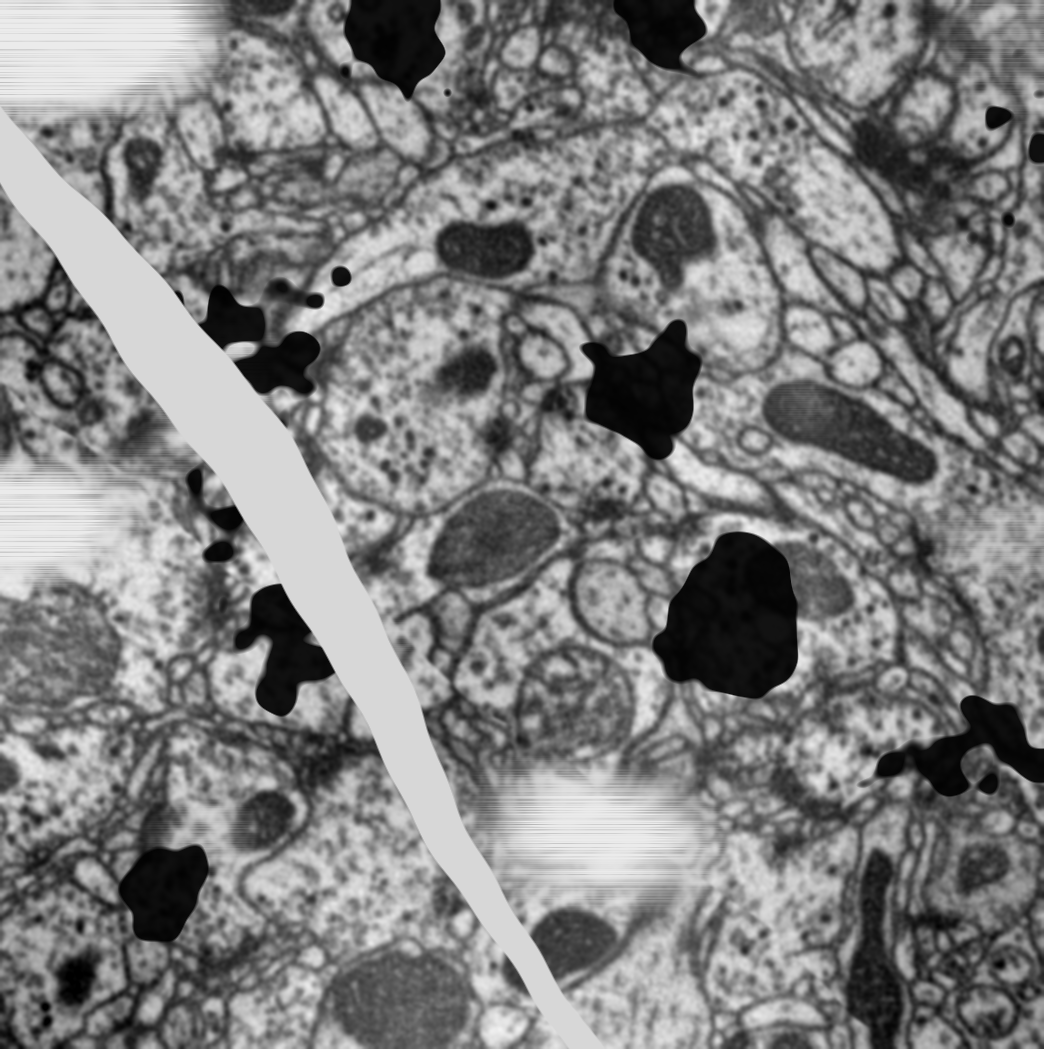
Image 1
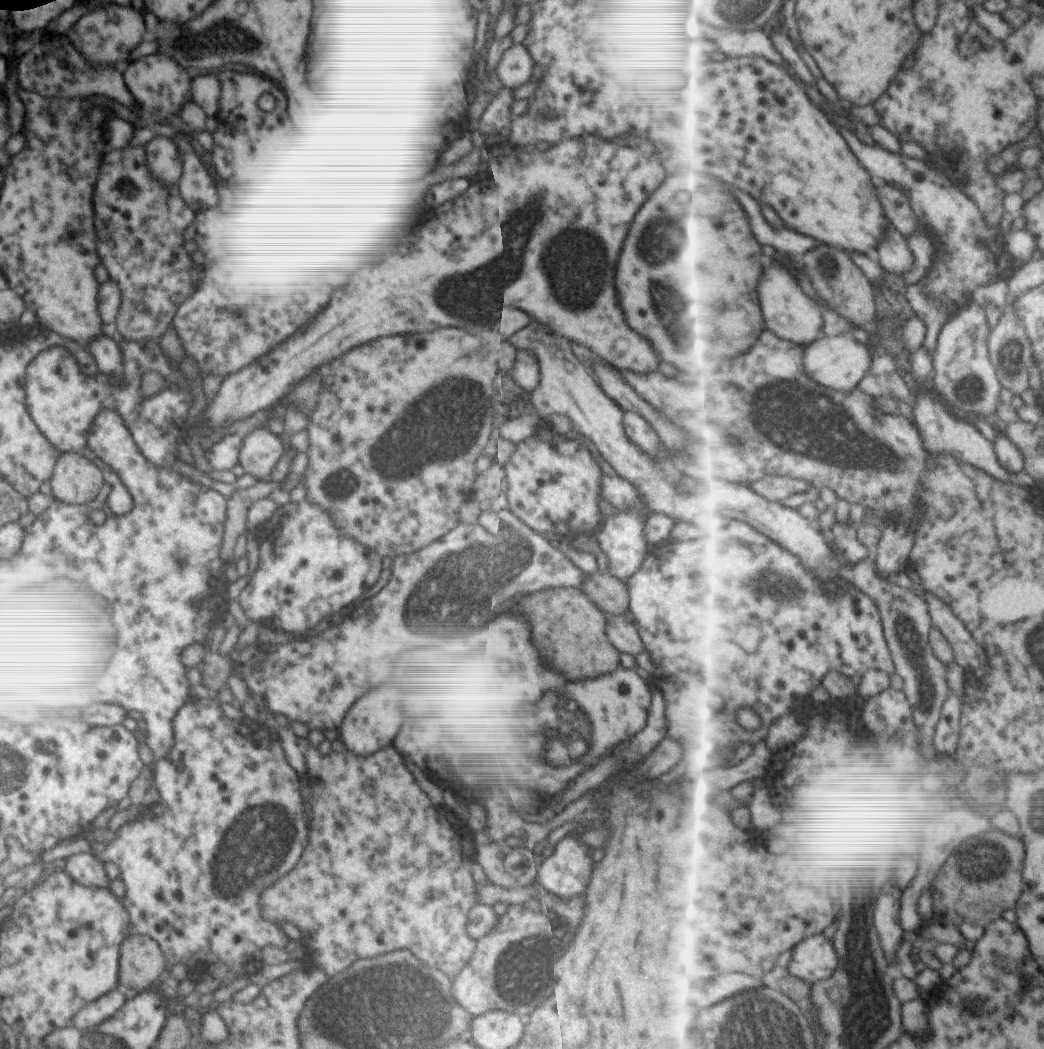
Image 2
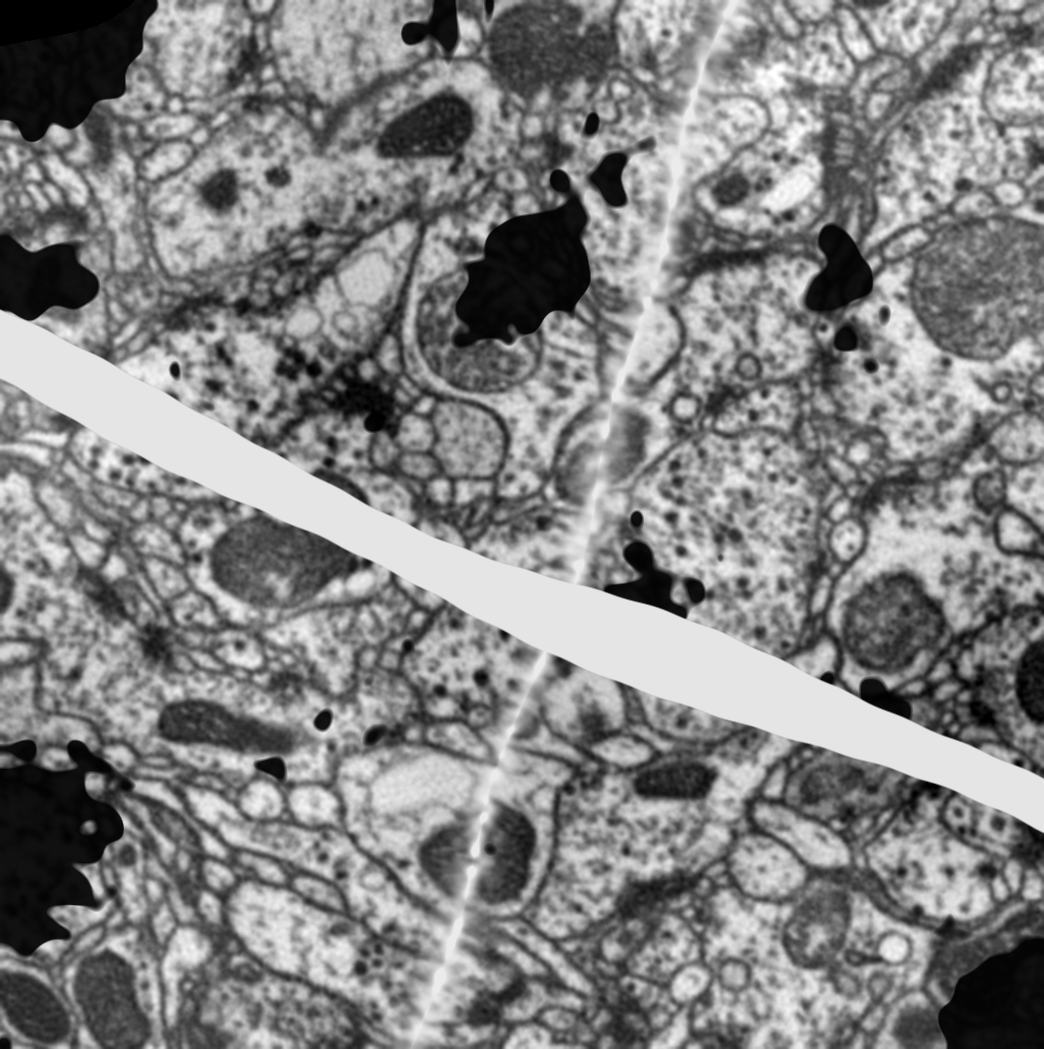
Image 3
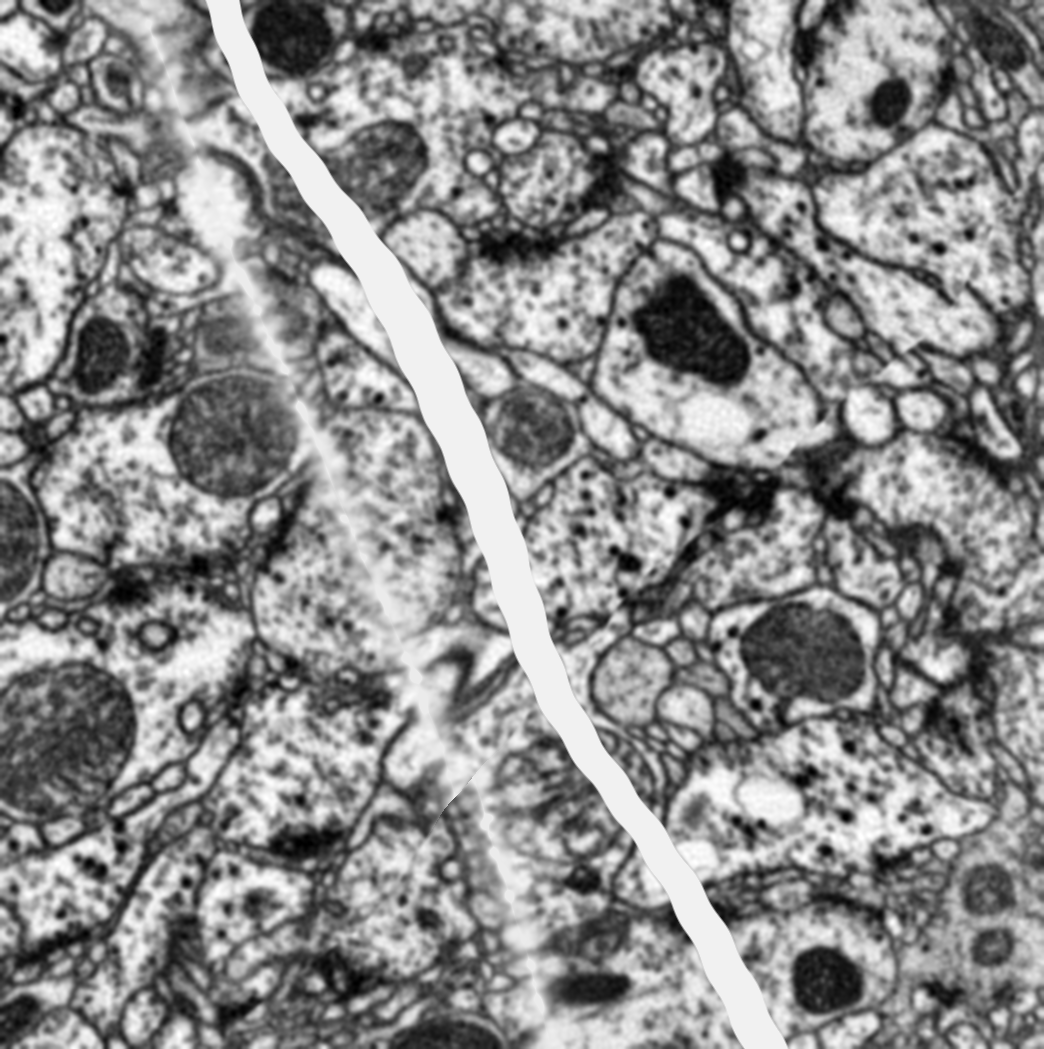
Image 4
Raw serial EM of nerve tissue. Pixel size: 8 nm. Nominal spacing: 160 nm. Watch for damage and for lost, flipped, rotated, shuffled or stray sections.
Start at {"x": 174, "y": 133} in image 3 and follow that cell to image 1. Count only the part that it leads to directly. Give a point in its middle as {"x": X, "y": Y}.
{"x": 787, "y": 1010}

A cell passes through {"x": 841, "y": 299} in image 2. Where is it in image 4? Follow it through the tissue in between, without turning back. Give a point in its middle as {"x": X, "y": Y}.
{"x": 842, "y": 316}

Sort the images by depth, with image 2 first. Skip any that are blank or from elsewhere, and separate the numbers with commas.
2, 1, 3, 4

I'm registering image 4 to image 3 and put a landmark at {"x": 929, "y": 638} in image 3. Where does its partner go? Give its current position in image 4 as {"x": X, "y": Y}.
{"x": 195, "y": 411}

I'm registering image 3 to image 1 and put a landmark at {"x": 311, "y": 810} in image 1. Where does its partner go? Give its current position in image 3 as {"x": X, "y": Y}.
{"x": 698, "y": 195}

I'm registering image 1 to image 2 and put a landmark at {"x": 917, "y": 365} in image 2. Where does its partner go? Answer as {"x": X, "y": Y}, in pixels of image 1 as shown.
{"x": 920, "y": 369}

